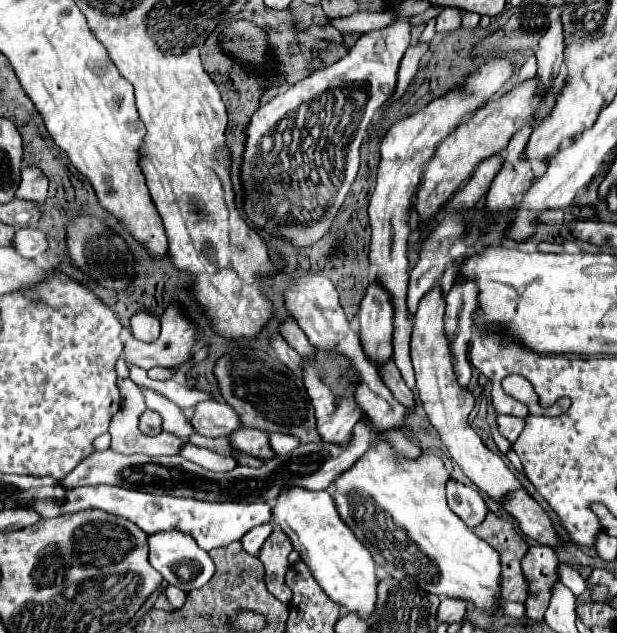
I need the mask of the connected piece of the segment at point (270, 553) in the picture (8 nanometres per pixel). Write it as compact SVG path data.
M275 528L259 552L259 560L265 566L267 590L285 604L291 602L291 588L285 584L285 574L289 568L287 556L291 554L291 550L293 550L293 546L291 546L291 540L287 538L287 534L281 532L279 528Z

